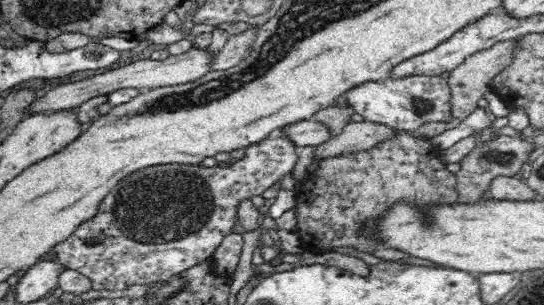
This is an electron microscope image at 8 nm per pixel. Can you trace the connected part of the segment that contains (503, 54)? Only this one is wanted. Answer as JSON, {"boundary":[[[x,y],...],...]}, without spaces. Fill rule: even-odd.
{"boundary":[[[509,38],[493,44],[491,48],[479,50],[468,56],[457,68],[450,70],[449,77],[446,78],[450,88],[450,113],[451,120],[447,123],[431,122],[421,125],[415,132],[409,132],[409,135],[427,140],[429,137],[439,136],[445,130],[456,128],[477,106],[479,99],[490,90],[490,82],[494,76],[497,76],[514,59],[514,50],[518,47],[518,38]]]}

